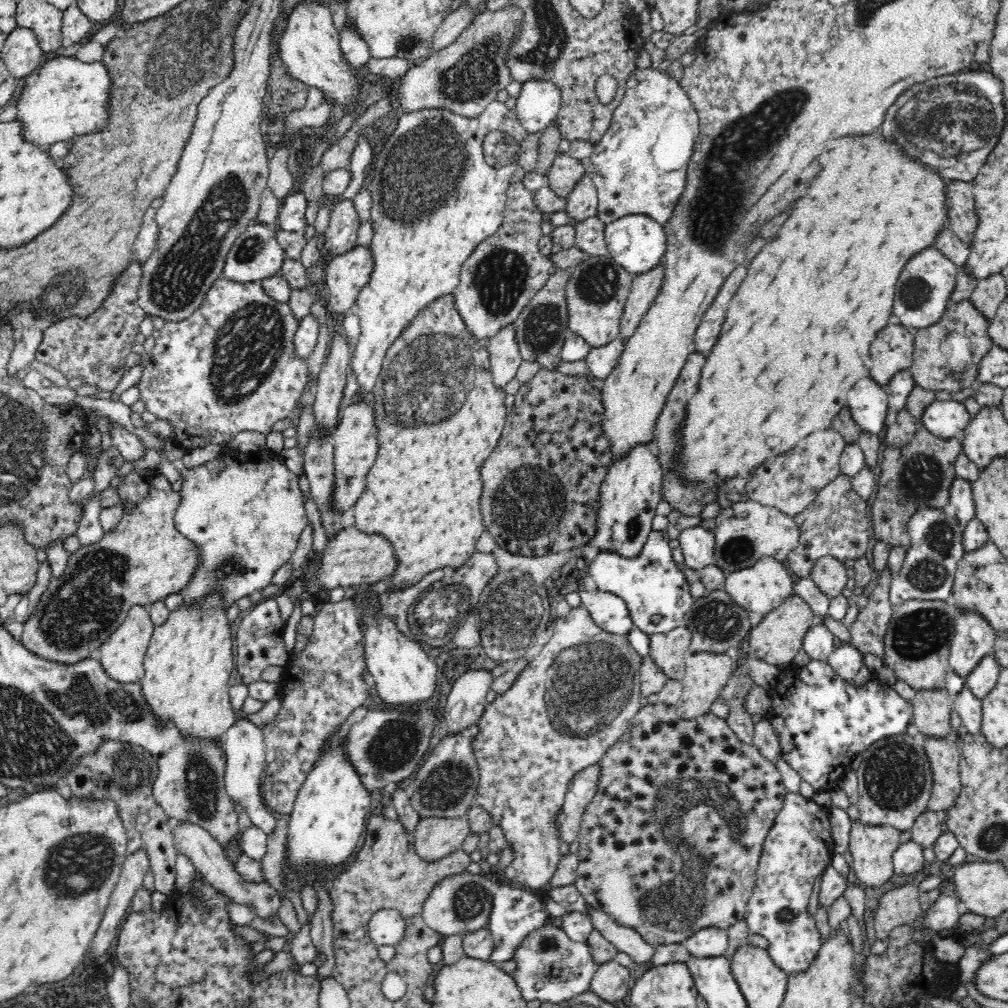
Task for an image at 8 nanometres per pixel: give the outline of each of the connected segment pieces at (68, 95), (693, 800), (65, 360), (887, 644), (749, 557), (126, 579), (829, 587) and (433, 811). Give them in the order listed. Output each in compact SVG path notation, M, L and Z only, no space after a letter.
M61 55L47 60L36 76L34 84L21 86L21 96L16 104L16 119L24 123L23 134L27 142L48 147L76 136L104 131L109 126L112 80L102 61L86 63L76 57Z
M660 702L647 703L646 706L640 707L620 740L617 740L605 752L599 765L601 771L597 791L583 814L578 835L579 849L576 854L579 864L575 885L587 904L605 912L617 923L633 928L651 945L681 943L701 928L727 929L738 921L745 920L744 915L756 882L756 872L764 848L764 840L770 828L775 824L775 818L786 800L786 792L789 791L782 782L778 767L765 758L755 745L740 741L724 719L708 712L693 719L684 720L679 716L675 705L665 705Z
M130 258L128 268L124 268L100 308L87 317L68 318L50 325L43 330L42 343L36 359L52 368L67 379L82 377L82 384L95 385L98 390L112 391L128 370L126 356L130 354L140 333L140 322L146 318L144 309L138 305L138 291L142 282L143 268L135 258Z
M906 600L895 606L892 619L883 638L883 661L894 670L898 680L904 681L916 691L945 689L946 674L951 670L949 650L957 620L957 609L954 605L940 600Z
M754 504L754 516L738 516L736 512L728 514L718 522L713 530L715 538L714 564L727 574L753 566L764 557L785 562L788 554L799 544L799 528L794 517L784 514L774 507Z
M159 467L151 472L151 476L152 480L150 481L148 494L137 504L132 513L126 513L124 515L124 518L120 520L120 524L116 526L116 530L114 530L114 532L105 533L104 538L96 541L95 544L90 544L90 546L80 546L80 548L70 556L66 572L64 572L64 574L58 579L53 578L53 580L48 583L48 586L45 587L44 592L39 594L34 600L34 612L30 618L24 622L20 640L28 650L31 650L38 656L42 656L42 658L48 658L48 660L56 661L57 663L74 664L80 662L81 660L90 657L90 652L98 650L100 646L104 644L104 641L121 625L121 621L125 619L125 615L133 607L145 607L154 604L153 602L156 602L157 600L164 599L168 594L182 592L186 587L186 584L188 584L194 577L196 570L201 564L201 550L197 548L192 540L188 539L186 535L176 530L174 516L178 504L180 504L180 491L174 491L172 489L170 482L164 477L164 474L162 474Z
M824 556L815 563L809 578L817 585L820 591L830 598L834 598L842 595L842 591L846 587L849 579L846 571L847 568L844 562L832 556Z
M445 735L428 755L409 788L410 803L420 817L462 817L474 806L480 771L474 756L474 736Z

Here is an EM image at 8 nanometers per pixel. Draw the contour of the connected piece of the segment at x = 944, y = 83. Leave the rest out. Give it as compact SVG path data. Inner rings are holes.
M974 67L965 73L926 80L906 90L888 110L882 134L904 146L910 156L938 170L940 176L968 182L975 178L998 144L1006 124L1005 116L1000 79Z

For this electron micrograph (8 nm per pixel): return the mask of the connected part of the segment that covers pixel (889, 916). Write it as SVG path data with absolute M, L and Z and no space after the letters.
M909 883L888 890L881 896L874 919L878 940L886 941L892 929L911 924L921 914L919 896L918 887Z

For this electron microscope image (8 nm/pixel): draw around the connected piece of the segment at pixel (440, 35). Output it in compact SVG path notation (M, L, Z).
M462 3L456 10L452 11L440 24L434 38L432 38L432 53L448 46L457 36L473 21L476 7L470 7Z

